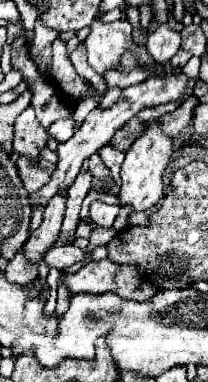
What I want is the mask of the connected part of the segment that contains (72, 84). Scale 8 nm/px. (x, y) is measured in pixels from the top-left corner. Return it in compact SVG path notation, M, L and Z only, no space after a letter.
M57 37L53 41L53 67L51 67L51 77L57 81L57 85L61 87L61 91L69 93L75 99L85 99L87 97L87 89L85 89L85 79L77 75L77 71L73 69L69 55L65 51L65 43Z

